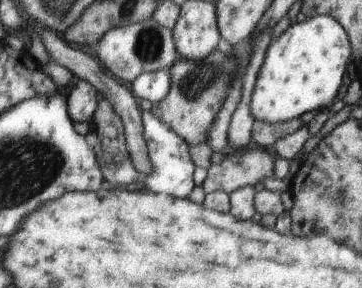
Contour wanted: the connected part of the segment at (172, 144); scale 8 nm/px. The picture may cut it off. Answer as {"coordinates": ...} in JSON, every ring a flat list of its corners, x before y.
{"coordinates":[[142,110,144,125,144,138,148,145,148,154,152,161,154,172,147,176,143,189,153,193,164,193,174,198,189,198,195,183,193,182,193,171,195,165,189,154,188,143,175,130,166,123,159,121,158,117,149,110]]}

